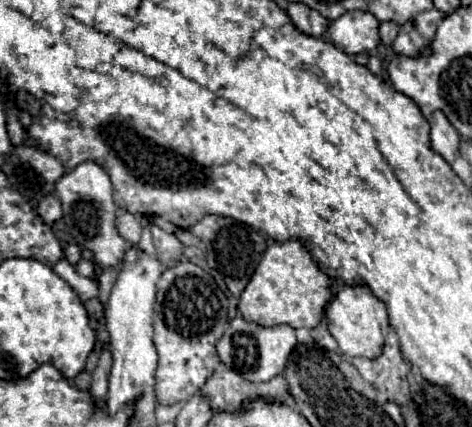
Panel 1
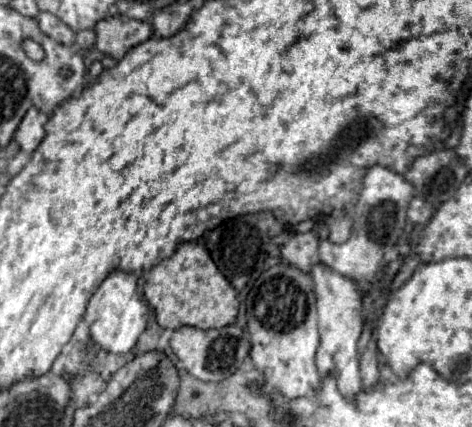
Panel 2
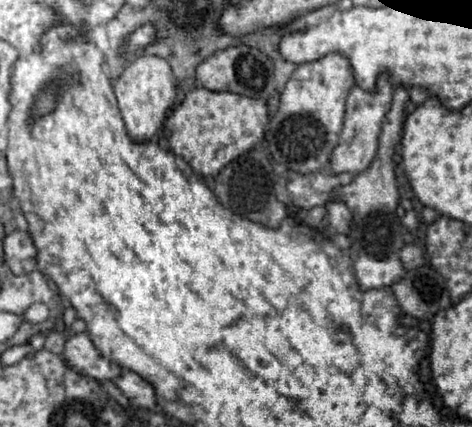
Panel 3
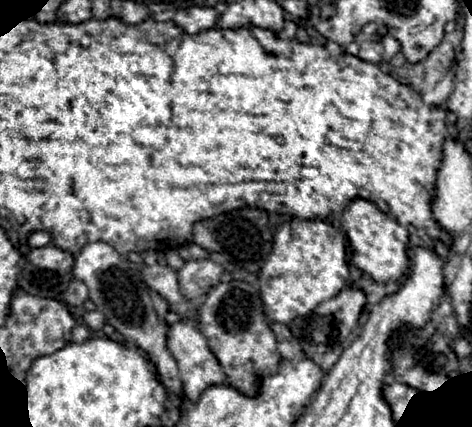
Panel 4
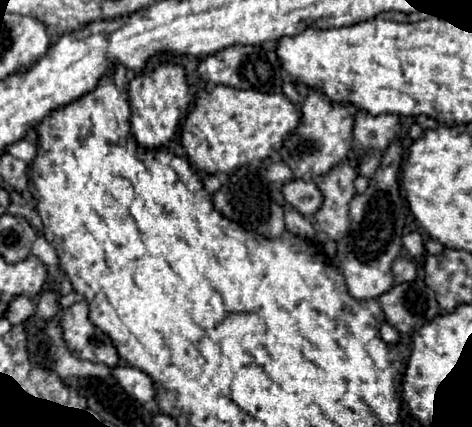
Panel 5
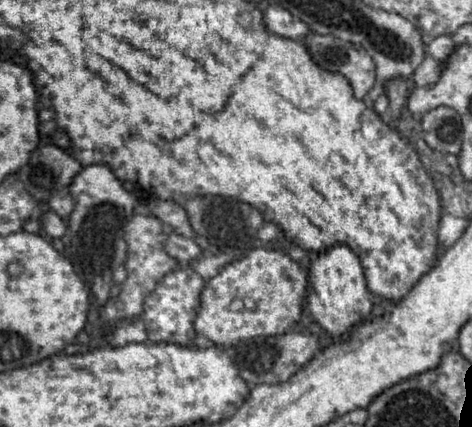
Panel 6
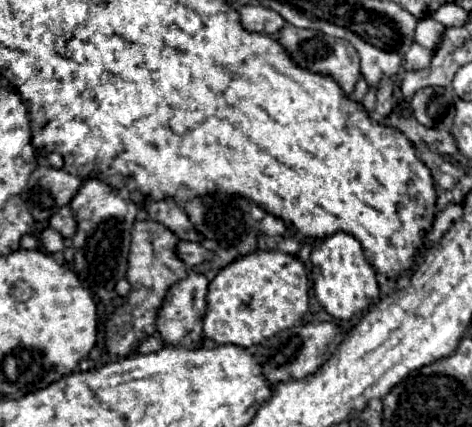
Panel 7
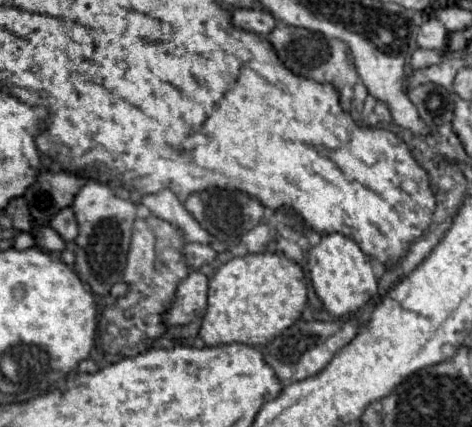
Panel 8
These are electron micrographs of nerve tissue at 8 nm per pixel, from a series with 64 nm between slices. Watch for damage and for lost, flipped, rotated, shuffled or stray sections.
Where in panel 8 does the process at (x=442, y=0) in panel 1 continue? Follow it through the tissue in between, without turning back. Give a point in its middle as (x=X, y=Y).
(x=456, y=19)

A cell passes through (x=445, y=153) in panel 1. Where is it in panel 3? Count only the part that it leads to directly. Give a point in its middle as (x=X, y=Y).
(x=21, y=253)

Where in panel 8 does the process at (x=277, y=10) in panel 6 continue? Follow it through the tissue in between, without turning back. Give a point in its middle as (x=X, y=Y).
(x=261, y=22)

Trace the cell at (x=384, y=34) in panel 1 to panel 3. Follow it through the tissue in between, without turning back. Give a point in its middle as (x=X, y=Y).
(x=54, y=342)

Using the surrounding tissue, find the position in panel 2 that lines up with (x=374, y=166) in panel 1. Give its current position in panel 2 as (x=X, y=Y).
(x=97, y=166)

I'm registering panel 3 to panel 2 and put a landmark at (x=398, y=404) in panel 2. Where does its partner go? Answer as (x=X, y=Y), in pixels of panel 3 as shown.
(x=439, y=66)

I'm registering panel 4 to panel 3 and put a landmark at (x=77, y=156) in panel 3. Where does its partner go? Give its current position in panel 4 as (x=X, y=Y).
(x=395, y=156)

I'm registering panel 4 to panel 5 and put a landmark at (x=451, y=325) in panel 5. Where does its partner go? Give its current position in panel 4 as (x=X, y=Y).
(x=7, y=290)

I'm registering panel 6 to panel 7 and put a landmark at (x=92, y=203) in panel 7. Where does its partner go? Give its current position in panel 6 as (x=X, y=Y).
(x=94, y=189)

